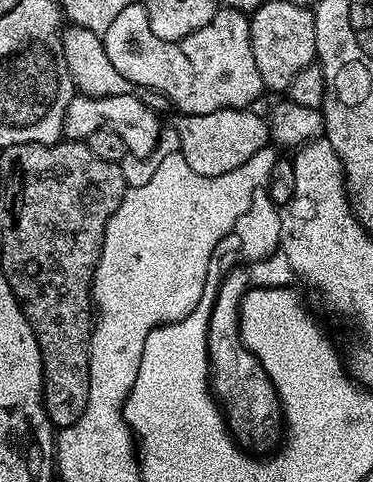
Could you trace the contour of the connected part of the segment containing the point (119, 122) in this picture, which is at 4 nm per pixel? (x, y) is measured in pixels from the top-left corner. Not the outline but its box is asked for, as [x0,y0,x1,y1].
[63,93,159,157]

